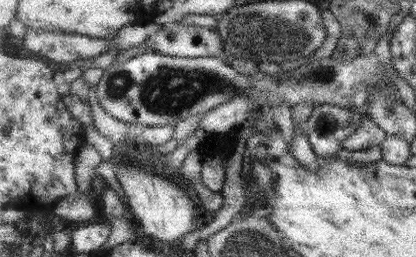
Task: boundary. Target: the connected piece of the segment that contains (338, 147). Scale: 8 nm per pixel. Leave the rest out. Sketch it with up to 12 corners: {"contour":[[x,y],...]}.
{"contour":[[324,104],[308,120],[319,156],[347,154],[344,143],[370,113]]}

